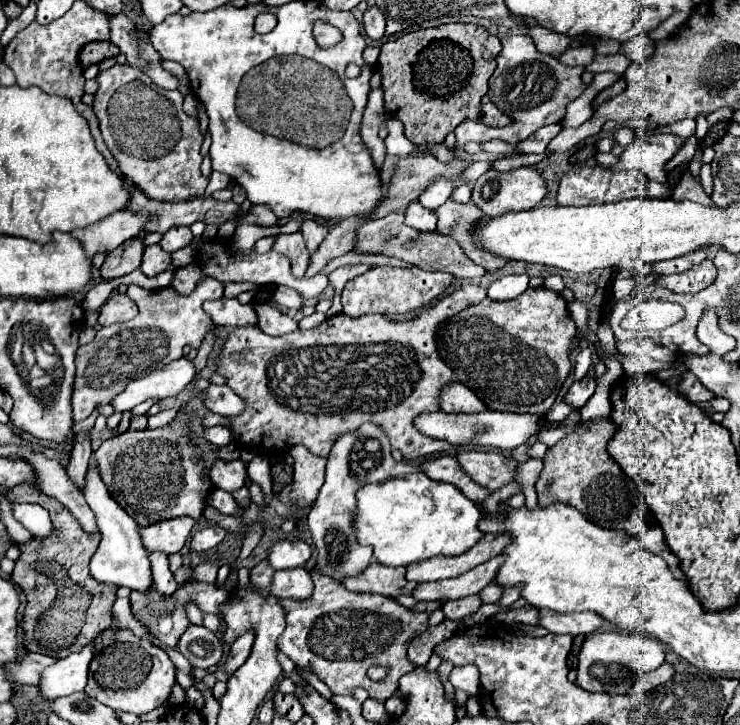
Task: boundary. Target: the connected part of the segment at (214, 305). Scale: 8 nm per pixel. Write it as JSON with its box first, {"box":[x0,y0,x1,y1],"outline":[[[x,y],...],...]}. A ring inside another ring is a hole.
{"box":[203,298,257,326],"outline":[[[237,298],[205,302],[203,308],[217,326],[257,326],[257,314],[251,304],[241,304]]]}

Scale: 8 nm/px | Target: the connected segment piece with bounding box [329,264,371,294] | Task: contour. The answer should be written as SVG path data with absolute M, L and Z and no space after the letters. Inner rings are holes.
M357 264L357 266L341 266L337 268L335 272L329 274L329 282L335 286L335 294L341 294L345 282L349 282L351 278L367 272L371 266L365 266L365 264Z

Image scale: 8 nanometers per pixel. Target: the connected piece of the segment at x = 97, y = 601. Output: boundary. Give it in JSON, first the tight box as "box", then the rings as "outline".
{"box":[7,484,117,658],"outline":[[[19,484],[7,496],[11,502],[17,502],[17,504],[31,502],[31,504],[43,506],[49,512],[49,518],[53,524],[53,534],[49,534],[47,538],[33,536],[25,544],[13,542],[21,550],[21,556],[15,560],[15,568],[13,568],[11,578],[15,584],[21,586],[21,590],[27,596],[27,606],[23,612],[23,644],[29,652],[49,654],[53,658],[65,658],[77,650],[83,650],[83,646],[93,642],[93,638],[97,638],[99,632],[103,632],[113,622],[111,608],[115,602],[117,586],[97,582],[97,580],[93,580],[93,576],[89,572],[89,560],[97,550],[99,534],[83,534],[77,518],[73,518],[73,514],[69,514],[69,510],[65,510],[65,506],[61,506],[61,502],[57,502],[55,498],[49,498],[37,486]]]}

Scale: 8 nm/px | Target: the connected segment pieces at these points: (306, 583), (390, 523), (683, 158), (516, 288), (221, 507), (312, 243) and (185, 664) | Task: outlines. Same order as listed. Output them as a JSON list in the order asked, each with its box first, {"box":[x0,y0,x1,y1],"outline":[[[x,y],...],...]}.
[{"box":[271,568,313,598],"outline":[[[305,568],[277,570],[271,582],[271,594],[277,598],[309,598],[313,592],[313,580]]]},{"box":[357,472,483,566],"outline":[[[421,472],[365,484],[357,490],[357,542],[371,546],[375,560],[385,566],[409,566],[437,554],[463,554],[483,536],[477,530],[479,518],[481,512],[473,500],[465,498],[455,486],[435,482]]]},{"box":[667,136,698,170],"outline":[[[691,136],[691,138],[687,138],[685,140],[685,144],[683,144],[683,148],[681,148],[681,152],[677,152],[677,158],[673,158],[669,164],[667,164],[667,170],[673,170],[675,166],[679,166],[679,164],[683,164],[683,162],[689,162],[691,158],[693,158],[693,154],[695,154],[695,150],[697,150],[698,141],[695,136]]]},{"box":[487,274,529,300],"outline":[[[521,274],[521,276],[501,276],[499,280],[495,280],[489,290],[487,296],[491,300],[513,300],[519,294],[523,294],[529,288],[529,276]]]},{"box":[207,488,241,514],"outline":[[[213,488],[213,490],[209,492],[207,502],[209,502],[209,506],[213,506],[215,510],[219,510],[221,514],[233,514],[233,512],[241,510],[241,508],[237,506],[237,502],[233,500],[233,496],[231,496],[229,492],[221,490],[221,488]]]},{"box":[301,220,329,254],"outline":[[[305,220],[303,228],[301,228],[301,234],[305,238],[305,244],[307,244],[307,250],[309,254],[315,254],[317,252],[317,246],[325,240],[325,234],[329,232],[327,226],[321,226],[317,224],[315,220]]]},{"box":[163,646,191,674],"outline":[[[163,646],[163,650],[169,654],[169,658],[173,660],[173,664],[175,664],[175,668],[177,668],[177,670],[181,670],[181,672],[185,672],[185,674],[189,674],[189,672],[191,672],[191,664],[189,664],[189,660],[187,660],[181,652],[171,650],[169,646]]]}]

